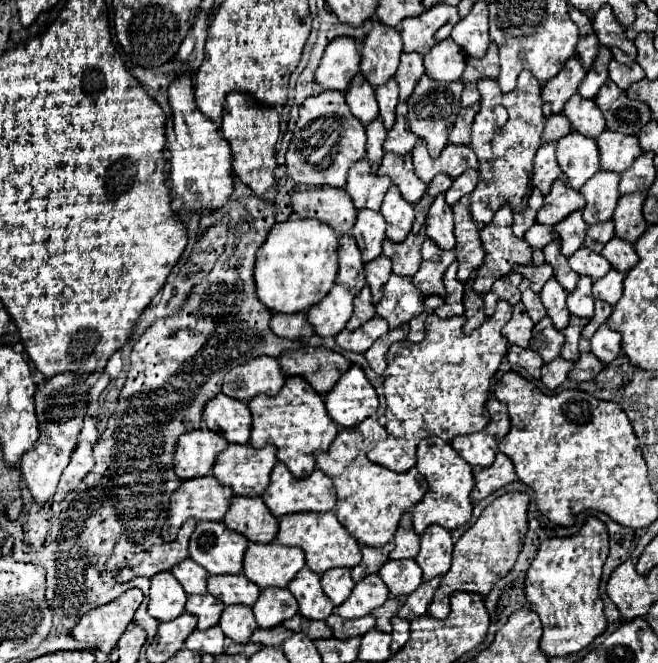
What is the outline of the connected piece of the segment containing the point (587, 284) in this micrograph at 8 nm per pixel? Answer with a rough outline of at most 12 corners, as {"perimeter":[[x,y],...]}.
{"perimeter":[[587,275],[567,295],[571,315],[591,319],[591,285]]}

